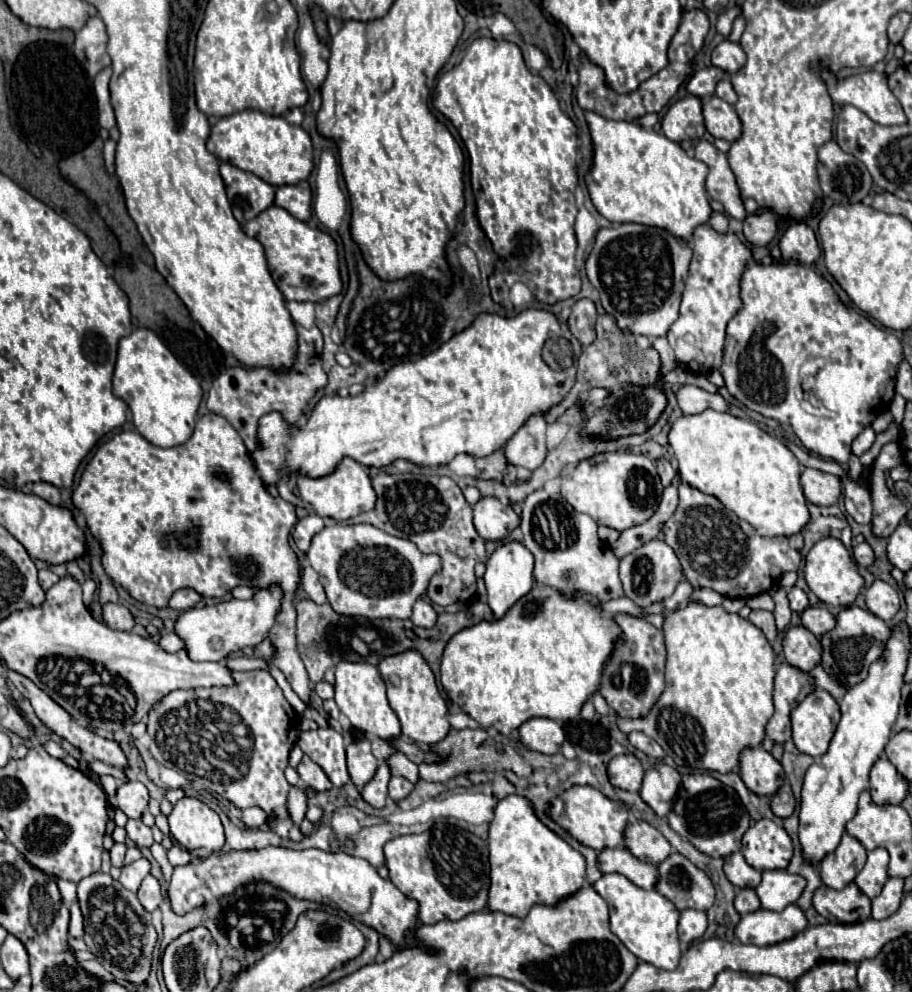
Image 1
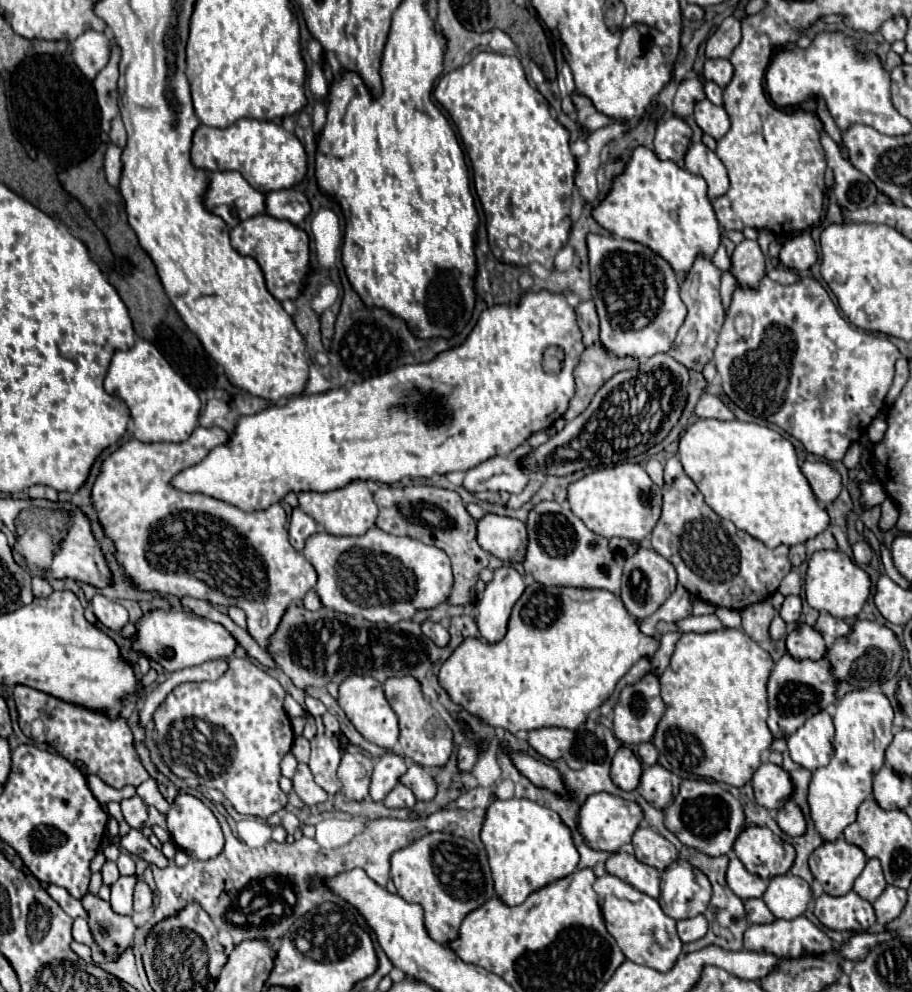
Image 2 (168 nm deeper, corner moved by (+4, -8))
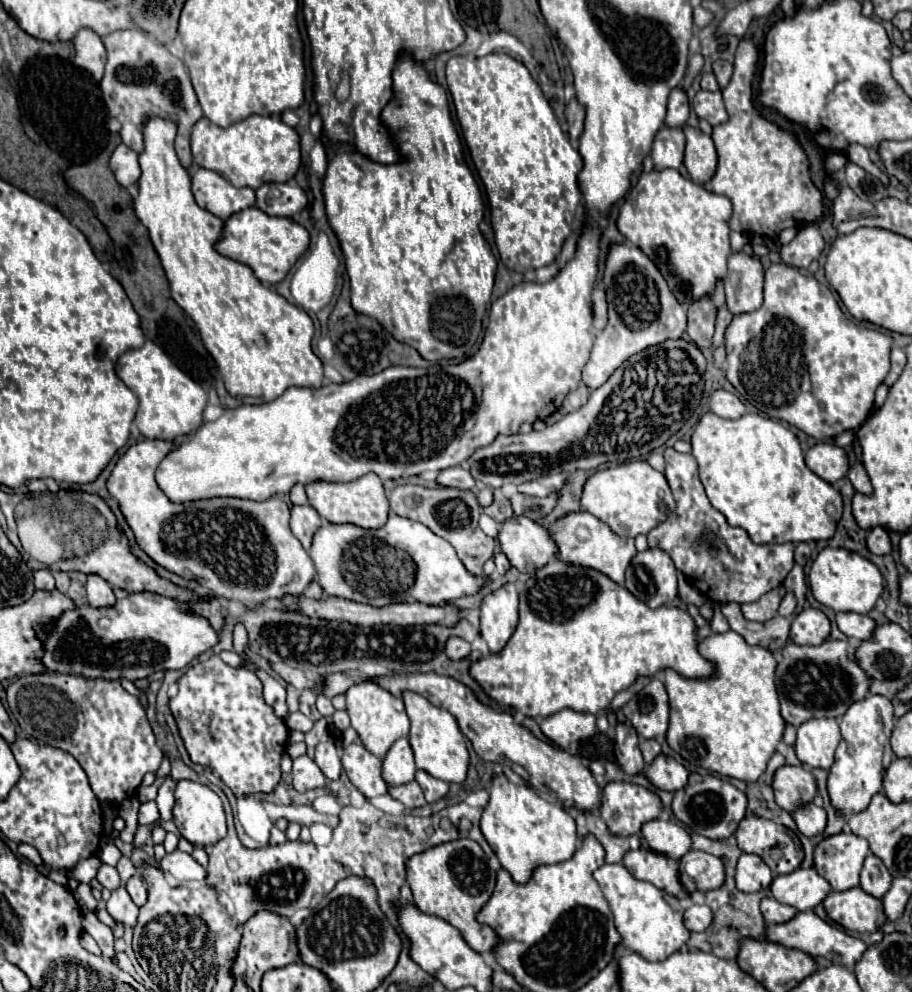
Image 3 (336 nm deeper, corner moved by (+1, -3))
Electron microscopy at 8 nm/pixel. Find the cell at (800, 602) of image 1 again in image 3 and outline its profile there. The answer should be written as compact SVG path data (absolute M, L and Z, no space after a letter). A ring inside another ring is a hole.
M786 593L786 597L780 603L778 613L784 615L784 617L792 617L794 611L796 611L796 597L794 597L794 593Z

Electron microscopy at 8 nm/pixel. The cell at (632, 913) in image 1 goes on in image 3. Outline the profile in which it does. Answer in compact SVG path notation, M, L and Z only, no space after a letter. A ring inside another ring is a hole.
M620 863L602 865L594 873L594 879L598 881L614 913L614 923L622 937L622 945L626 949L638 953L646 961L664 961L666 957L680 951L688 943L690 931L682 923L682 913L672 909L672 905L666 901L666 895L660 889L656 889L652 883L638 881Z

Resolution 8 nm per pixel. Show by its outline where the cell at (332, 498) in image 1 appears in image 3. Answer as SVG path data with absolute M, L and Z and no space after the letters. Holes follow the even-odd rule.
M368 473L350 483L326 483L316 481L306 485L308 503L318 511L318 515L330 523L352 523L362 529L378 529L386 523L388 517L388 499L378 475Z

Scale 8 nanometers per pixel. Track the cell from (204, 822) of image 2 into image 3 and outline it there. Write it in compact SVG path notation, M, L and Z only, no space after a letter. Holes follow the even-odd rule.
M180 781L176 787L176 805L174 805L174 823L182 837L186 837L196 847L214 845L226 837L226 817L220 797L198 781Z

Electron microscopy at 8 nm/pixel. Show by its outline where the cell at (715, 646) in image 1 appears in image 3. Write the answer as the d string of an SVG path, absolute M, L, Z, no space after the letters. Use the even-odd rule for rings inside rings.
M734 631L702 639L698 651L714 665L712 677L686 679L674 669L664 669L670 697L668 745L690 765L700 765L722 777L756 781L766 771L786 727L774 685L776 659L768 649L748 645Z

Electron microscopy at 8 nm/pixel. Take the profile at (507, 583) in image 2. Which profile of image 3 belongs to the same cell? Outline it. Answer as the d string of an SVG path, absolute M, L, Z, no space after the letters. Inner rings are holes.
M506 583L494 593L488 593L480 605L480 633L492 653L500 651L508 643L516 625L518 625L518 591L514 583Z

